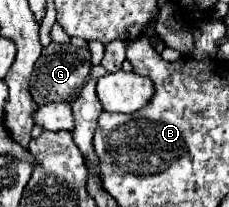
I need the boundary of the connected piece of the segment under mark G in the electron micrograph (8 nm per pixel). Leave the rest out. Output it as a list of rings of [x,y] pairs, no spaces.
[[[53,42],[53,54],[39,56],[39,62],[35,64],[35,70],[31,76],[31,96],[39,106],[45,106],[49,102],[65,102],[85,86],[85,82],[89,80],[89,74],[91,74],[89,48],[77,48],[73,44]]]

